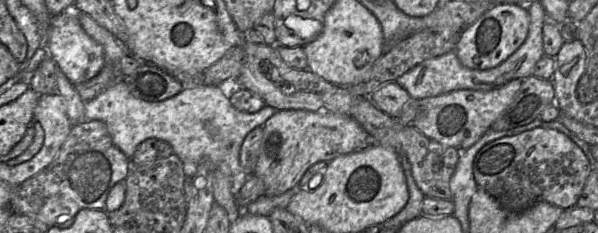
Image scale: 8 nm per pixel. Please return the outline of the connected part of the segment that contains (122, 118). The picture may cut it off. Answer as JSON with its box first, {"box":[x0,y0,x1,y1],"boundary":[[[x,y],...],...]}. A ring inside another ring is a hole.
{"box":[85,81,278,196],"boundary":[[[119,81],[107,88],[100,95],[85,102],[86,120],[100,120],[105,123],[112,141],[129,159],[134,155],[141,142],[148,138],[155,138],[168,142],[173,153],[184,162],[191,162],[198,165],[202,161],[209,161],[214,168],[218,168],[221,163],[226,163],[231,171],[231,192],[235,196],[245,184],[248,175],[240,165],[240,149],[246,135],[254,128],[263,126],[264,123],[278,110],[265,105],[255,113],[241,112],[235,109],[230,101],[217,85],[198,85],[195,87],[185,87],[178,94],[168,99],[148,102],[136,98],[131,94],[124,81]],[[210,122],[211,127],[216,129],[216,134],[212,134],[205,126]]]}

